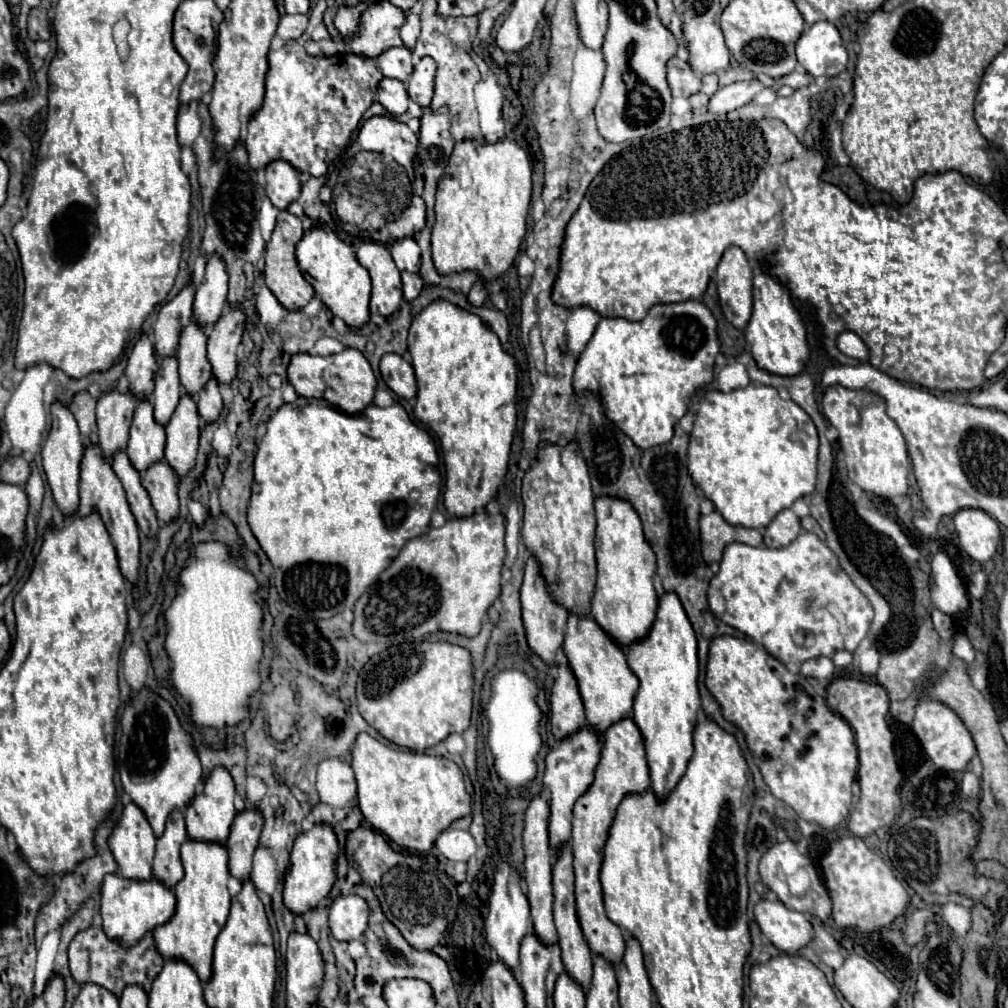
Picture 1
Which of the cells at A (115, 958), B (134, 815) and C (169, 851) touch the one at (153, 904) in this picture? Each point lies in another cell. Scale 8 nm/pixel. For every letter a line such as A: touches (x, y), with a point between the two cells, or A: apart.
A: touches (119, 940)
B: touches (133, 878)
C: touches (163, 882)

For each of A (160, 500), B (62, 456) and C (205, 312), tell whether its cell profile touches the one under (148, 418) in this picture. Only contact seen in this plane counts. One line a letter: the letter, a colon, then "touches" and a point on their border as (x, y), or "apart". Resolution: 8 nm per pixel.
A: touches (151, 464)
B: apart
C: apart

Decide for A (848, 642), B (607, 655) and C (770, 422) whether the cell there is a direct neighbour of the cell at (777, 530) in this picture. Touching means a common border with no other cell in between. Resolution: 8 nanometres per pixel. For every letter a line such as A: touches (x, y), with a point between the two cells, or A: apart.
A: touches (782, 547)
B: apart
C: touches (775, 516)

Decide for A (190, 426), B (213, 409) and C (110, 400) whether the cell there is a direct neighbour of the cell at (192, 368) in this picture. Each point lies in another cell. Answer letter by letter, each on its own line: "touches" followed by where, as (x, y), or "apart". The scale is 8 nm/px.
A: touches (188, 393)
B: touches (203, 386)
C: apart

